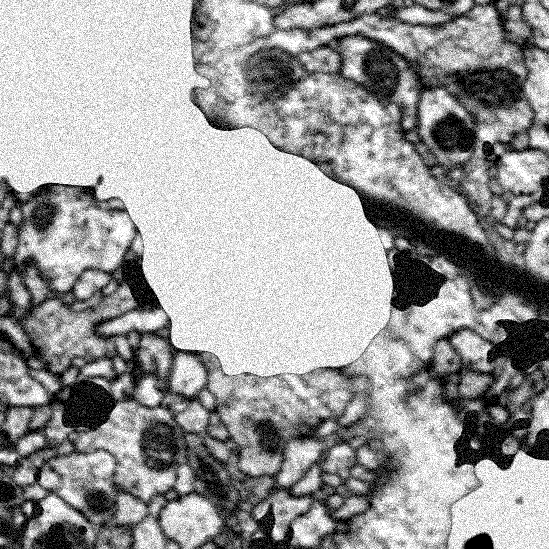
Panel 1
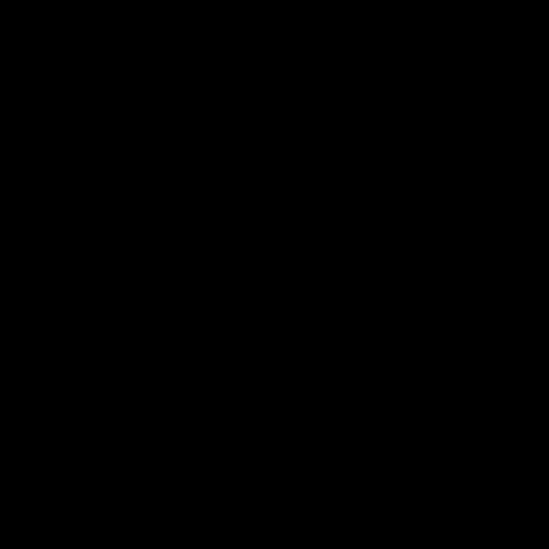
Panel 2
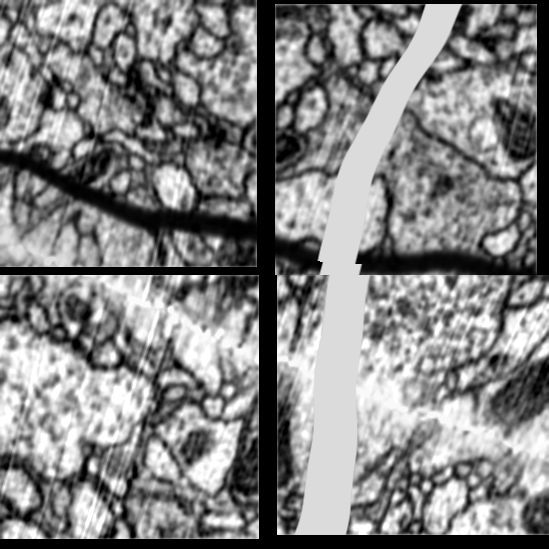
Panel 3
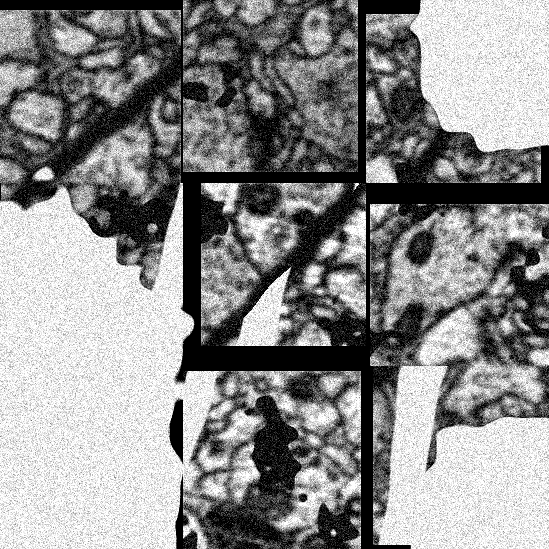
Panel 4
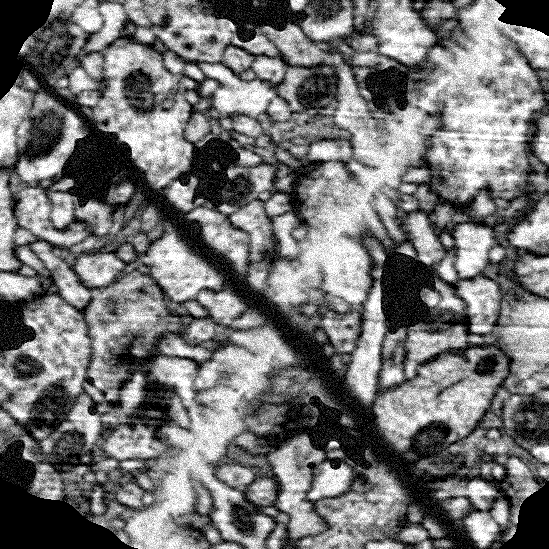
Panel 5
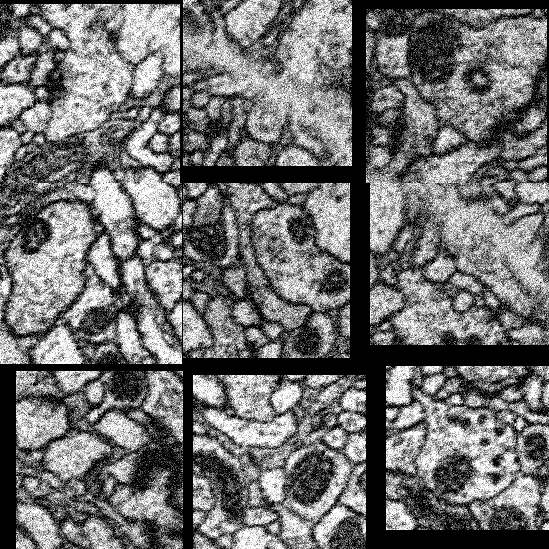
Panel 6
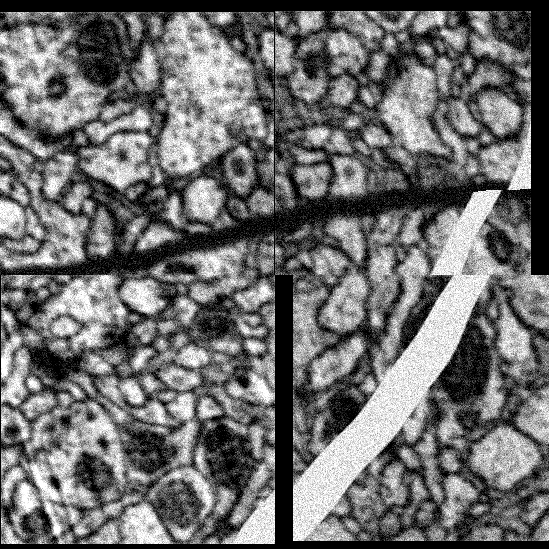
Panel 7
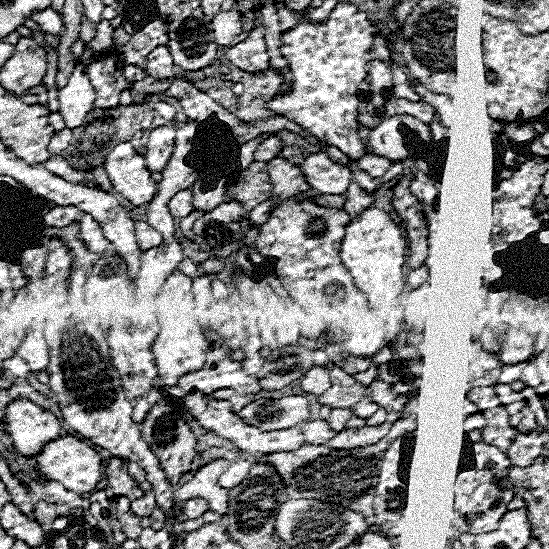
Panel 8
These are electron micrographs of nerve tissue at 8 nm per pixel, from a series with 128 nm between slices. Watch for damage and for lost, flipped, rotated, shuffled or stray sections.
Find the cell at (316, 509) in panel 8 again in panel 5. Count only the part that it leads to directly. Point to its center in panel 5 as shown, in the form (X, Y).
(329, 15)

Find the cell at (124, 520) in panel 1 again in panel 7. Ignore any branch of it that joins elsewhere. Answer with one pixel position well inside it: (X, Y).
(152, 451)

